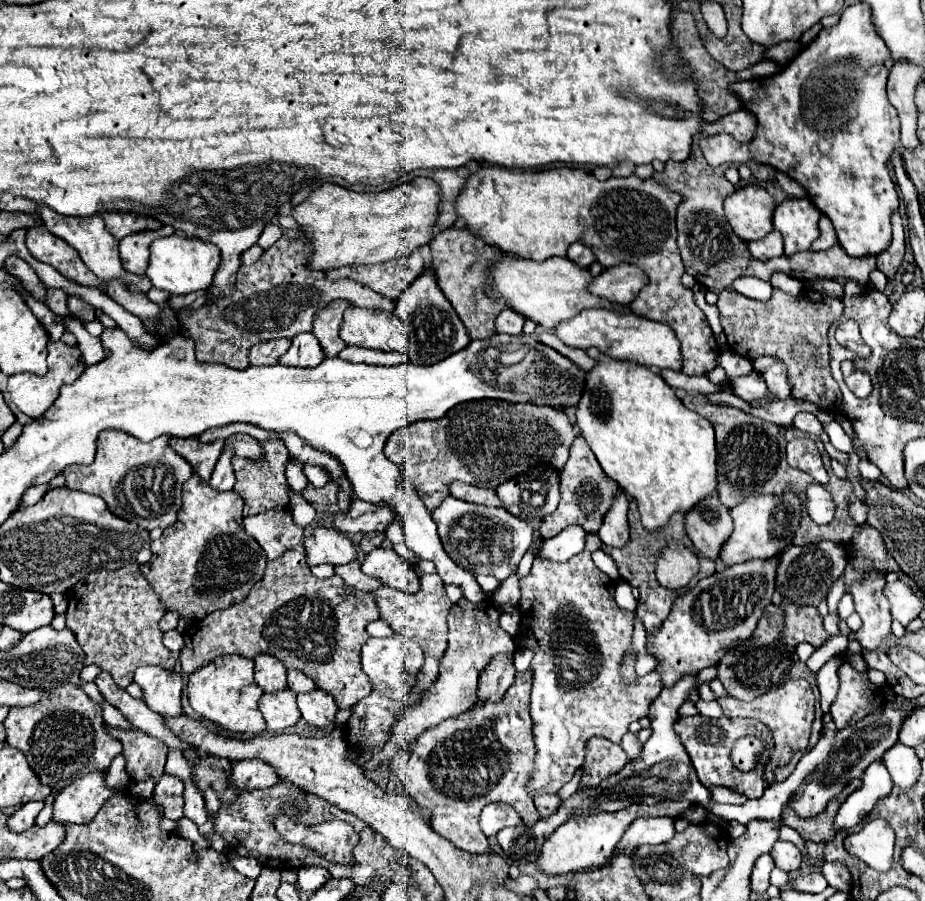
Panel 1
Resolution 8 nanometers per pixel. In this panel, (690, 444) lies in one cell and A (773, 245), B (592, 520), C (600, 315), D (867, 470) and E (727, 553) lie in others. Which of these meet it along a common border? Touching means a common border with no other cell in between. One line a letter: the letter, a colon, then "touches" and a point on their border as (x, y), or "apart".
A: apart
B: touches (599, 462)
C: touches (630, 361)
D: apart
E: apart

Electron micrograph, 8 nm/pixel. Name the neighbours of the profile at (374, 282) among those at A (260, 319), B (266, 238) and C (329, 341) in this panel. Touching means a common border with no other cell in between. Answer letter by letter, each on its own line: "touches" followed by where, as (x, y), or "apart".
A: touches (359, 283)
B: apart
C: apart

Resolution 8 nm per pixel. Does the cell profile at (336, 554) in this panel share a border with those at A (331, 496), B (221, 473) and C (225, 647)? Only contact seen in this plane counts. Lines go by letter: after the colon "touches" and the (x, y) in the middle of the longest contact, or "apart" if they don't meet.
A: apart
B: apart
C: touches (305, 562)

